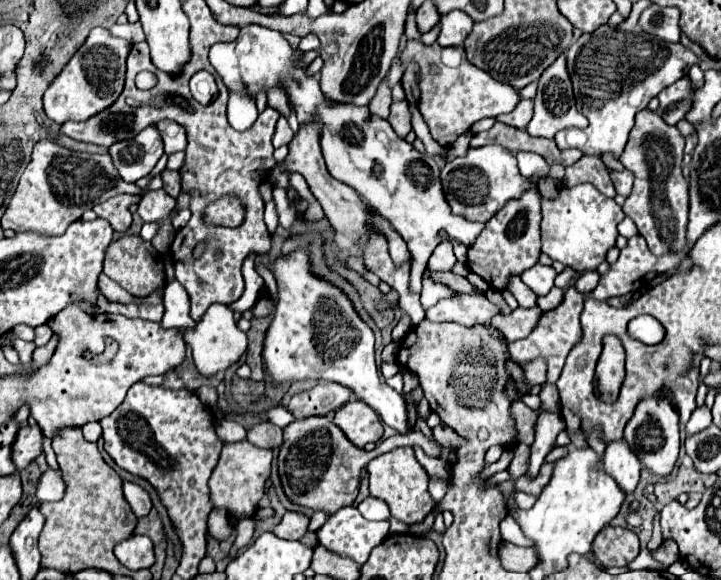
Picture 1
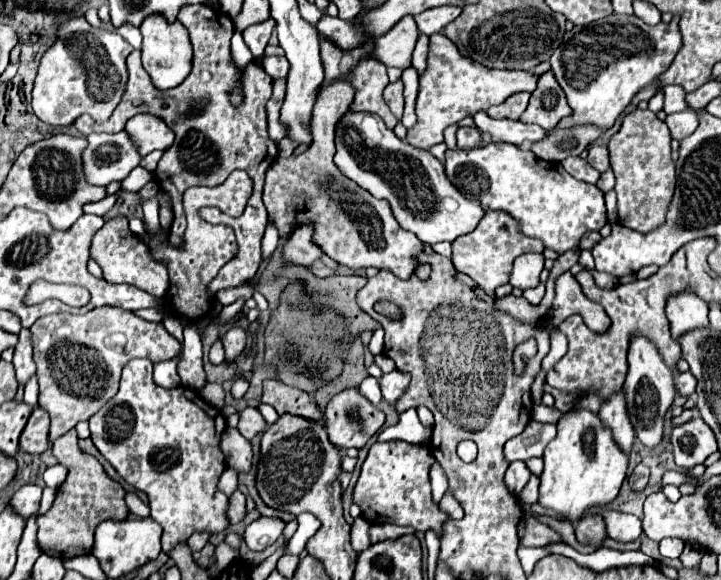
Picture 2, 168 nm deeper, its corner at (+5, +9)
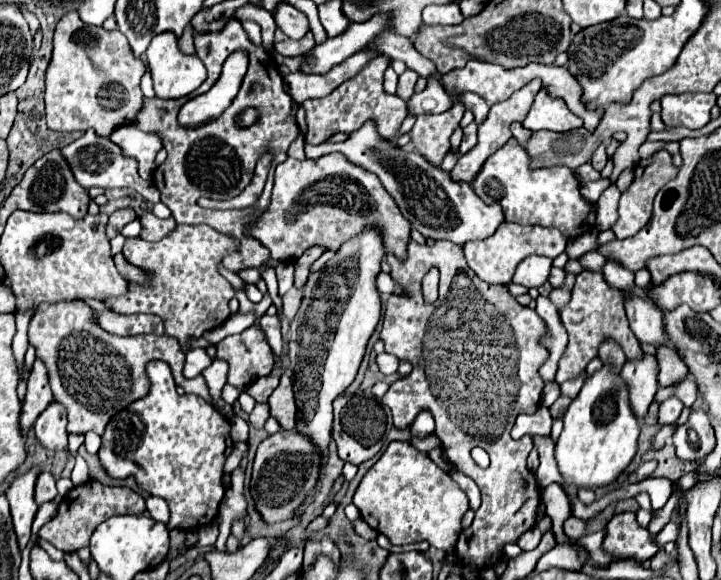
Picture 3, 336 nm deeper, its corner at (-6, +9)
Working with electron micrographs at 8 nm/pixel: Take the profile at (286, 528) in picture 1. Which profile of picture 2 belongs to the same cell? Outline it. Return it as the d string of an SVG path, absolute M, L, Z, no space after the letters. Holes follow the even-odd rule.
M258 518L244 532L244 542L250 550L264 550L274 544L284 530L284 522L278 518Z

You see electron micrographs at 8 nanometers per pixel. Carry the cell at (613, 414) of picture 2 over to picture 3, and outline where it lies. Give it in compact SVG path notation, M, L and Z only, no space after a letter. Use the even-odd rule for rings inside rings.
M645 354L641 360L625 362L621 374L623 382L627 382L629 390L629 402L631 410L635 410L635 416L639 420L645 418L649 404L655 398L657 392L657 358Z

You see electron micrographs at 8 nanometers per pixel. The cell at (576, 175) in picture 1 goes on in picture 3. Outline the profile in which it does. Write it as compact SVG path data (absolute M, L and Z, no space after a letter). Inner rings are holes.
M587 162L587 164L583 164L583 166L579 166L577 170L575 170L575 176L581 180L581 182L591 182L591 180L599 180L601 178L601 174Z

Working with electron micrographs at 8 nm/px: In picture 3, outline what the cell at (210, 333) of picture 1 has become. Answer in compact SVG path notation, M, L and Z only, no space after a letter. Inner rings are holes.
M215 358L213 364L203 370L203 376L205 376L207 386L209 386L209 390L211 390L211 398L213 398L215 408L217 408L221 414L227 416L229 410L231 410L231 406L225 404L223 398L221 398L221 390L223 390L225 382L227 382L227 362L223 362L223 358Z

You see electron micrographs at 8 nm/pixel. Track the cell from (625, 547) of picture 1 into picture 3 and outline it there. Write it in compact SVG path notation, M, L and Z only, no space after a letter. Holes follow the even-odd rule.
M575 516L567 518L567 522L565 522L563 528L565 528L565 534L567 534L569 538L573 538L573 540L581 538L583 534L587 534L587 522L581 520L581 518L575 518Z

